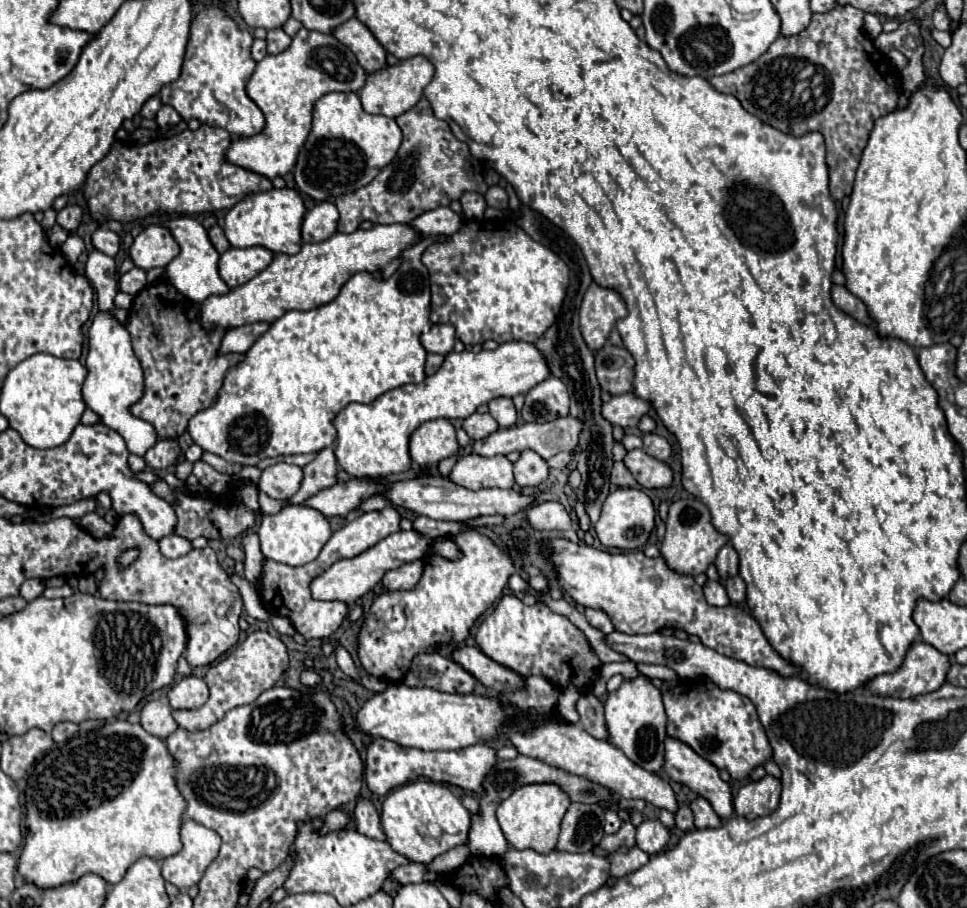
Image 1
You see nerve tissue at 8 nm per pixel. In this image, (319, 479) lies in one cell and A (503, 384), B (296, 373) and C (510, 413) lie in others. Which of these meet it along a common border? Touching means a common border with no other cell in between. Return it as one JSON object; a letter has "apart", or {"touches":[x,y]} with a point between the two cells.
{"A":{"touches":[335,457]},"B":{"touches":[324,448]},"C":"apart"}

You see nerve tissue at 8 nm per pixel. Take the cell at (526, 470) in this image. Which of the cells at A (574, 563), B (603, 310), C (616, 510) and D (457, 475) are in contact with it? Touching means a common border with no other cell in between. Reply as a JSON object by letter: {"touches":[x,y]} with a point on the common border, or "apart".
{"A":"apart","B":"apart","C":"apart","D":{"touches":[513,475]}}

